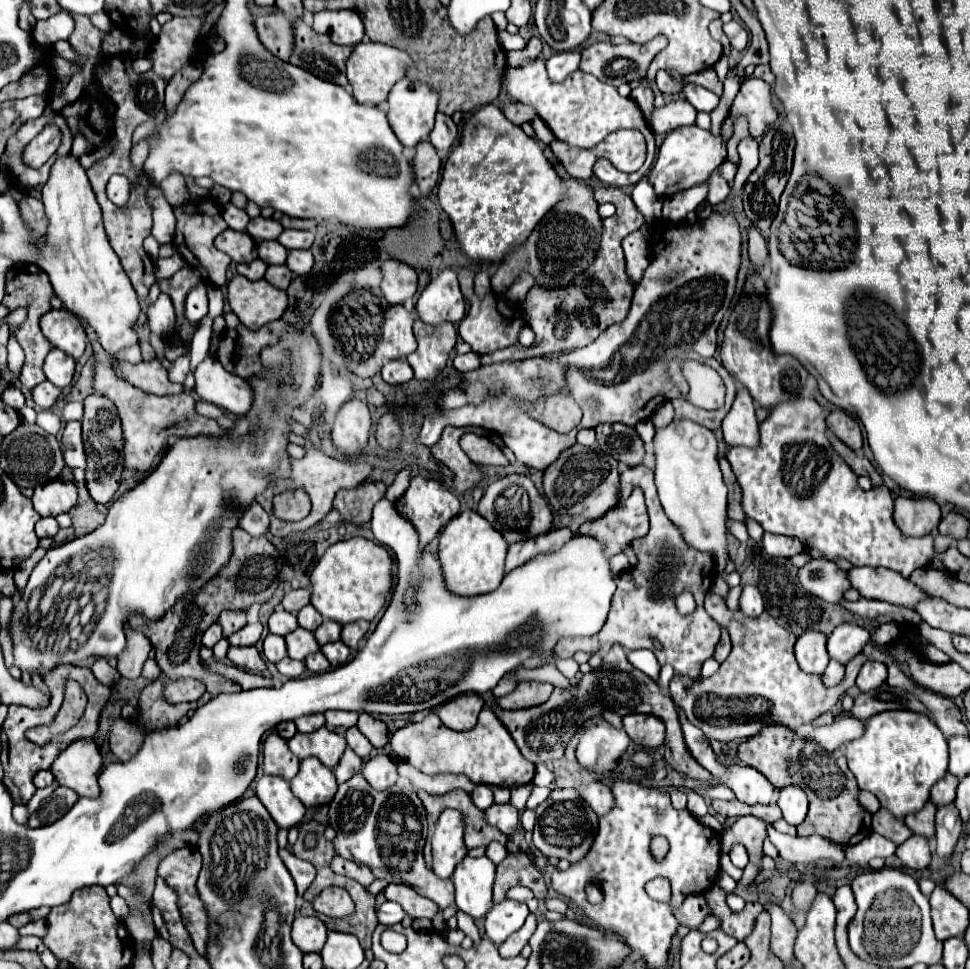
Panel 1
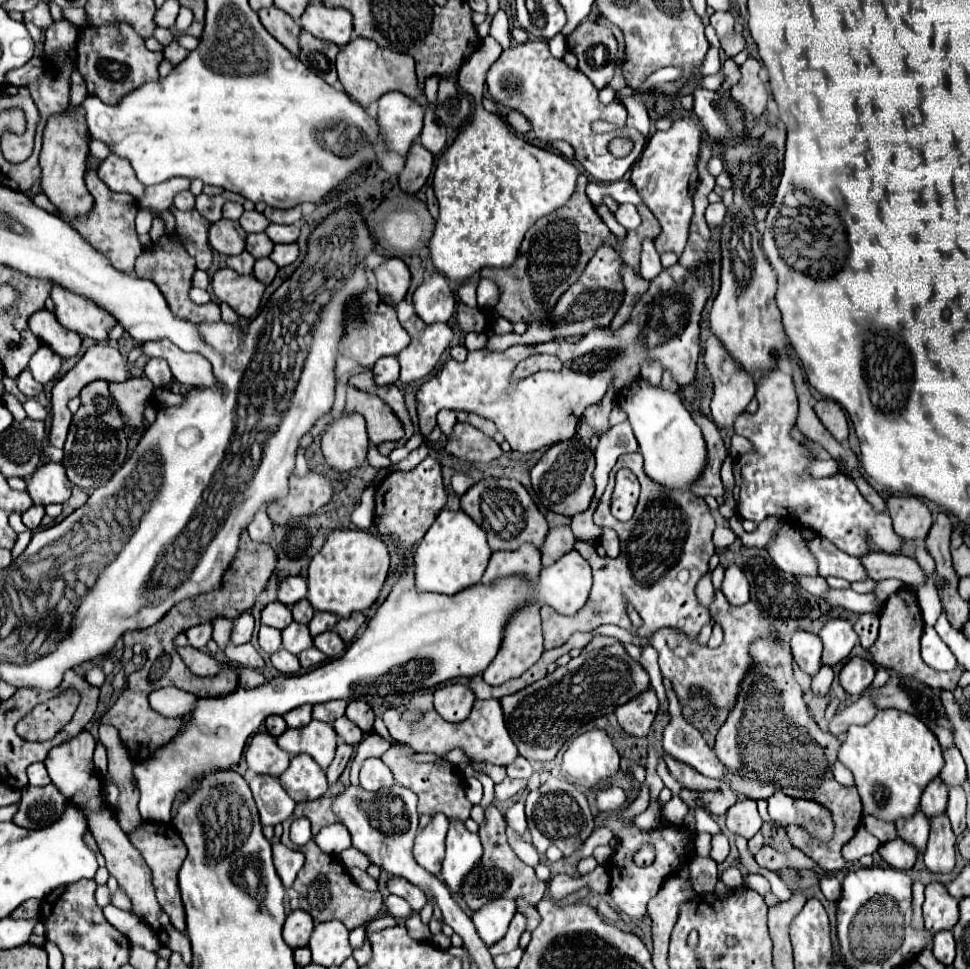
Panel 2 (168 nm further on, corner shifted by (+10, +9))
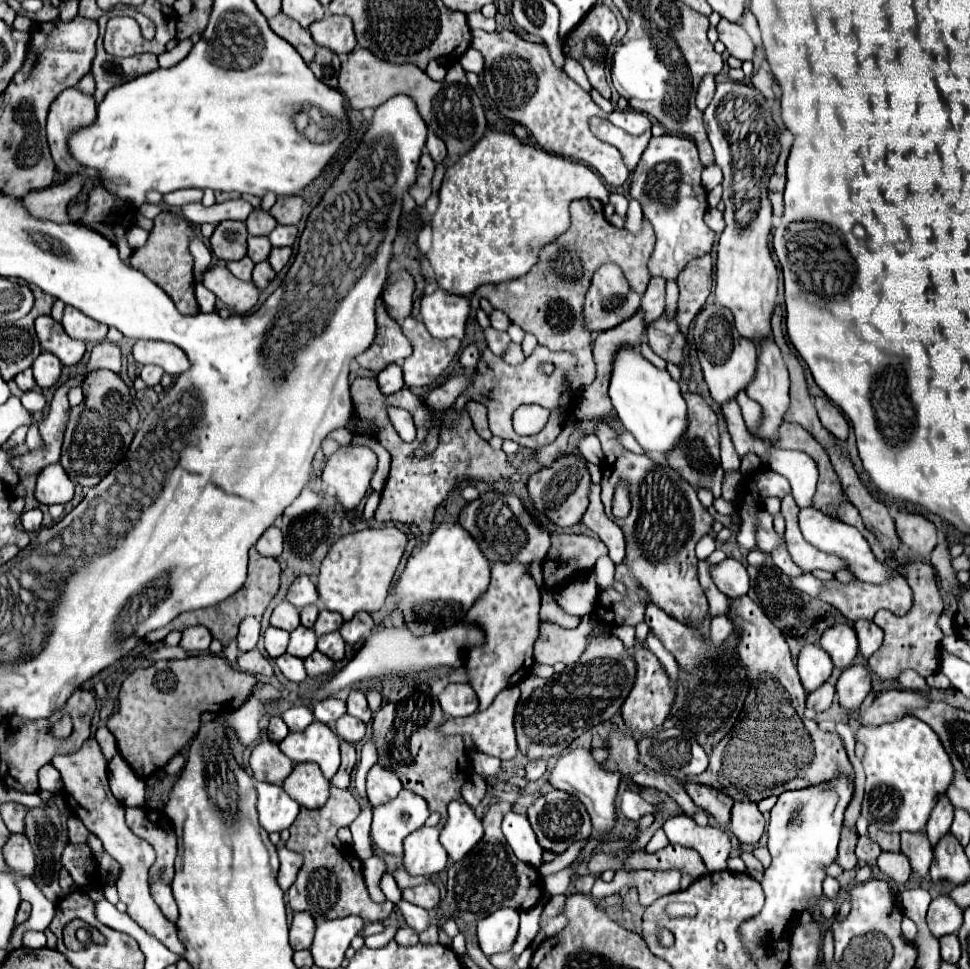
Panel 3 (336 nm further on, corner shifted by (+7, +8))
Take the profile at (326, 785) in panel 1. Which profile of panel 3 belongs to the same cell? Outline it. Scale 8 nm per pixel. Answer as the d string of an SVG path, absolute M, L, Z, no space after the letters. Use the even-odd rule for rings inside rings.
M297 763L293 773L285 779L283 789L299 805L309 809L319 809L329 799L329 781L317 763Z

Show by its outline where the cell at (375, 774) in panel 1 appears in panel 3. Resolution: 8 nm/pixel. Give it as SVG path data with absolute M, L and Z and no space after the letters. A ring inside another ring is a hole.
M379 763L369 769L369 773L367 773L367 797L369 797L373 807L397 797L399 791L401 791L401 781L397 779L397 775L393 771L381 767Z

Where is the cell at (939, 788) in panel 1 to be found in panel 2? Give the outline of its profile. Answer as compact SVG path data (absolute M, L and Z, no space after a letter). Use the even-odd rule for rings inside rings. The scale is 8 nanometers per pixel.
M940 778L932 780L928 788L922 794L922 804L920 810L932 818L934 814L944 814L946 812L946 802L948 802L948 788L940 782Z

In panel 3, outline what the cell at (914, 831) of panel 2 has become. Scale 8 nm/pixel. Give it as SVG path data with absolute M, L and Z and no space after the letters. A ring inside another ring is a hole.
M923 831L901 833L901 853L909 857L913 871L919 877L925 877L933 861L933 847Z

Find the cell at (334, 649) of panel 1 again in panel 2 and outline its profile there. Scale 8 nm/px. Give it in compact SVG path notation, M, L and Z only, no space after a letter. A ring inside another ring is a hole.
M334 630L324 632L324 634L318 634L318 636L314 638L314 646L316 646L320 652L324 652L330 660L340 658L340 656L344 654L344 642L342 642L342 638L338 638L338 634L336 634Z

